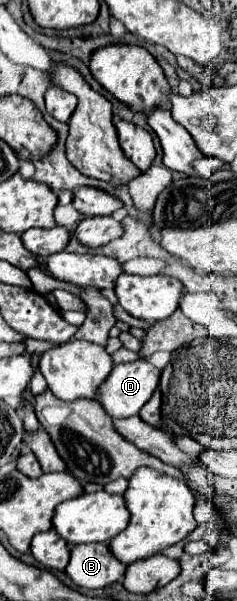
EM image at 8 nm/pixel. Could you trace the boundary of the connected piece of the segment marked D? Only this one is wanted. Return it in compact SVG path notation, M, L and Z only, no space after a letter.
M146 359L114 365L112 373L96 391L96 399L112 419L138 415L152 397L160 379L160 371Z

